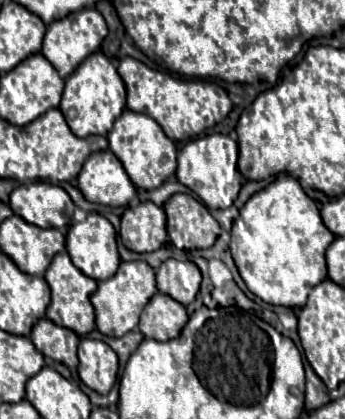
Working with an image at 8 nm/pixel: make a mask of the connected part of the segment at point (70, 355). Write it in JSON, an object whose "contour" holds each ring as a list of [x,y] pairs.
{"contour":[[[42,317],[32,327],[30,339],[44,357],[58,361],[58,363],[64,363],[72,371],[76,369],[76,365],[78,365],[76,349],[78,349],[80,338],[74,331],[60,327],[60,325],[54,325],[50,319]]]}

